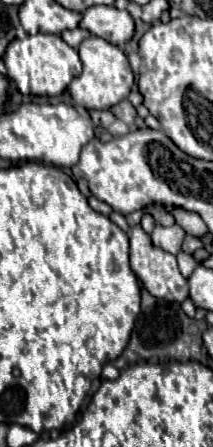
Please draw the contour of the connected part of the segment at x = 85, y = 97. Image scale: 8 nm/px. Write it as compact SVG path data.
M90 36L88 40L84 40L80 44L78 54L84 64L84 70L68 86L76 106L84 106L86 110L106 110L106 108L112 108L114 104L118 104L120 100L128 98L128 94L134 86L134 74L130 70L126 54L118 46L106 42L104 38Z

